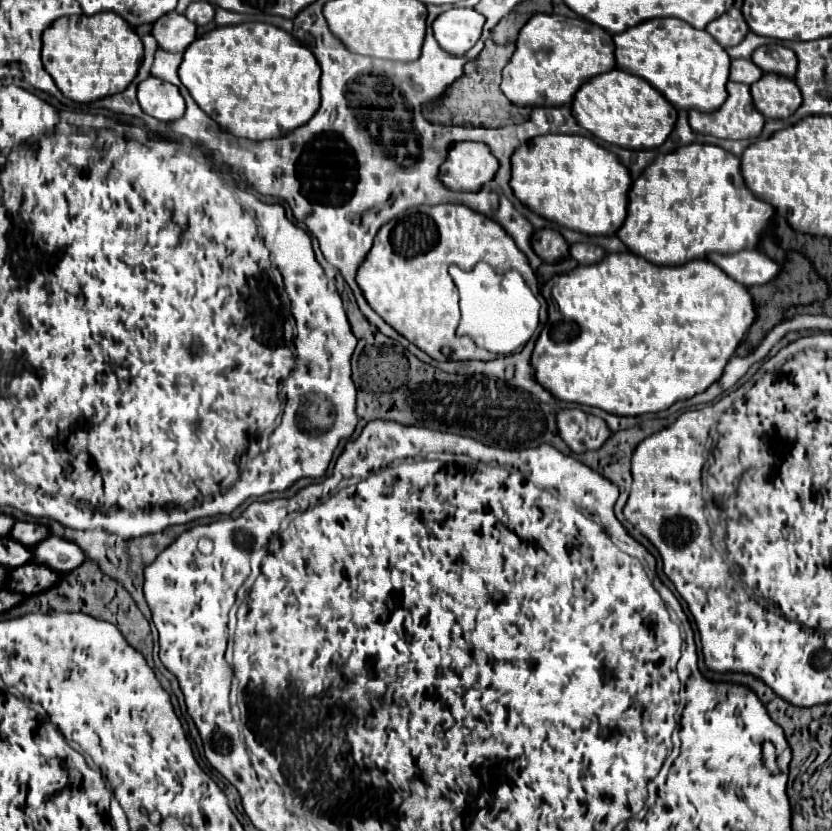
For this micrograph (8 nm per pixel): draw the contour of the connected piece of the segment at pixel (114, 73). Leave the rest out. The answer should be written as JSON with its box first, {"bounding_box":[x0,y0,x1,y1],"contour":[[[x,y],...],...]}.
{"bounding_box":[42,13,144,103],"contour":[[[114,13],[60,17],[44,31],[42,41],[42,63],[46,71],[52,75],[62,95],[78,103],[122,93],[136,77],[144,59],[142,41],[134,27]]]}

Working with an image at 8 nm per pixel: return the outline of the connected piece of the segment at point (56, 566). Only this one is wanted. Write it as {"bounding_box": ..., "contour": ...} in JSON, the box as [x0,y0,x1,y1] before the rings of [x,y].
{"bounding_box":[34,537,84,573],"contour":[[[48,537],[34,547],[34,563],[46,563],[58,573],[74,571],[74,567],[84,561],[84,551],[76,543],[62,537]]]}

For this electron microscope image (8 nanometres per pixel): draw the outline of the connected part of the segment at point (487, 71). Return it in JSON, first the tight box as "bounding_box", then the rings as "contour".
{"bounding_box":[430,39,530,127],"contour":[[[492,39],[486,41],[480,55],[464,65],[464,73],[460,79],[456,79],[450,85],[450,91],[446,89],[446,95],[442,101],[438,101],[440,109],[444,113],[430,113],[432,123],[444,123],[444,125],[466,125],[466,127],[504,127],[510,123],[522,123],[530,117],[530,107],[516,107],[506,99],[506,95],[500,91],[500,79],[502,69],[510,61],[516,45],[496,45]]]}

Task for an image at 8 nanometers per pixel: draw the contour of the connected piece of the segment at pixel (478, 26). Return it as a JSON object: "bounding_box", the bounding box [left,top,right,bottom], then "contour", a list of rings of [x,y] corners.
{"bounding_box":[434,7,486,55],"contour":[[[454,7],[434,21],[434,37],[450,55],[464,55],[482,35],[486,17],[474,9]]]}

